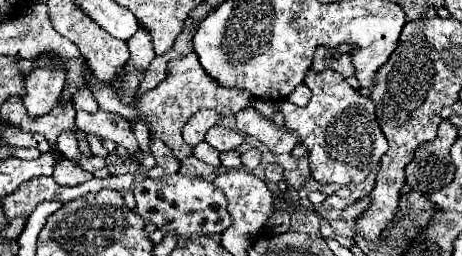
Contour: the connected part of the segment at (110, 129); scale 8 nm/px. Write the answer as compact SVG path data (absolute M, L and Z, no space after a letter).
M78 110L76 128L86 132L86 134L92 134L98 138L108 138L108 140L124 146L130 154L130 160L134 164L140 162L140 146L138 146L138 140L134 136L132 124L126 118L122 118L120 114L102 112L102 110L88 114L88 112Z

